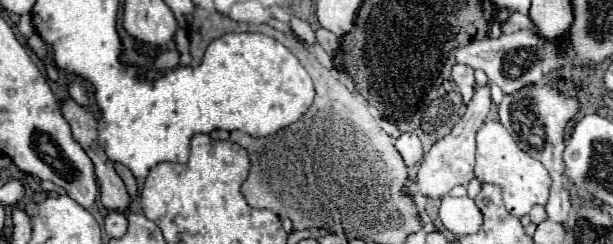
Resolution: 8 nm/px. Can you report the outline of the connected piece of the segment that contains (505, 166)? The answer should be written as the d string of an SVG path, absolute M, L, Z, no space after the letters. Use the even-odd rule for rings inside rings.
M485 121L477 131L477 165L475 177L485 183L495 183L503 191L503 203L509 213L523 217L533 205L545 205L549 199L551 177L541 161L533 159L529 153L519 149L519 145L509 137L507 129L499 121Z

